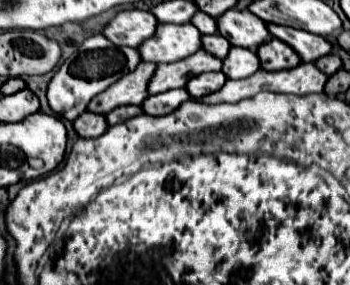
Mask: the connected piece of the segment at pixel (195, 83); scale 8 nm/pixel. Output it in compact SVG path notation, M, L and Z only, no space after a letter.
M206 72L206 74L194 76L186 84L186 90L192 98L200 98L200 96L206 96L210 92L220 90L224 86L224 82L226 82L226 76L222 72Z

